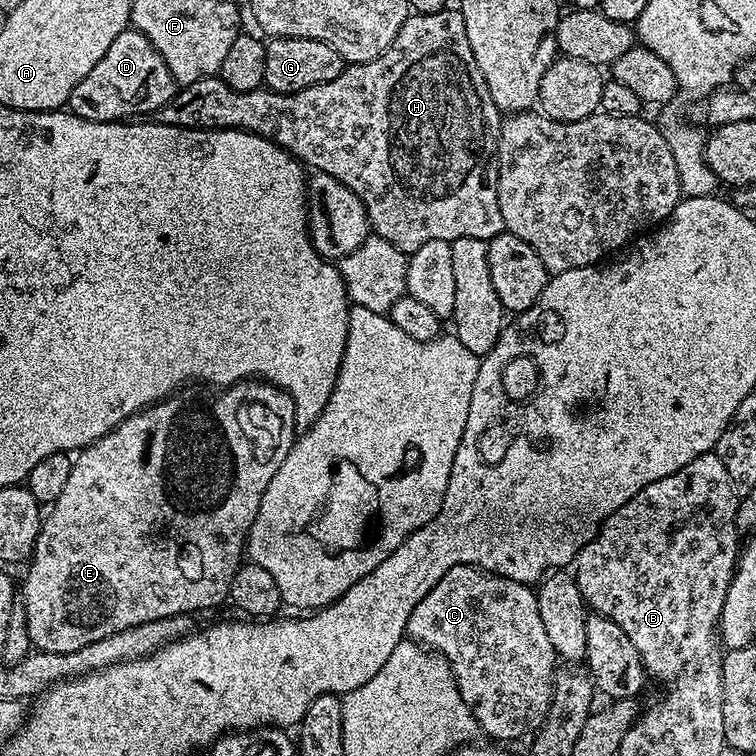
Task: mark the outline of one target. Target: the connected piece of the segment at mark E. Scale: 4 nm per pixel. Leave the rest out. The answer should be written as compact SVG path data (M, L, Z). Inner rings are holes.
M241 382L225 387L221 392L224 393L209 408L200 408L198 401L191 400L188 396L180 396L181 394L157 400L123 420L119 426L95 440L93 444L79 449L78 455L72 461L70 479L66 481L66 487L50 505L49 512L52 513L49 516L47 513L46 519L41 523L36 546L30 557L32 565L24 576L24 588L22 584L22 603L26 610L33 649L56 658L66 655L67 652L79 654L87 644L110 638L130 626L154 622L158 618L197 614L196 612L204 612L207 608L216 608L228 600L228 587L245 555L248 531L256 521L262 494L266 494L270 478L278 474L278 466L286 462L286 454L290 454L292 445L296 443L298 425L296 404L292 401L292 396L275 384Z

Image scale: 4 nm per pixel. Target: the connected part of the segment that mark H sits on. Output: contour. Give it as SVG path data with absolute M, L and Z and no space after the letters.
M449 6L443 12L422 14L417 12L409 14L406 22L402 22L402 30L398 30L398 38L390 42L390 46L376 60L365 64L348 64L334 82L326 82L318 86L310 86L306 90L297 92L270 92L261 86L252 92L239 92L230 90L226 82L219 75L207 76L193 84L183 85L176 95L166 102L154 114L155 123L179 128L203 128L215 130L217 128L239 128L242 132L253 132L283 148L290 156L296 157L301 164L317 172L330 174L330 178L338 178L342 186L346 186L362 202L368 215L371 231L390 242L405 254L418 250L427 240L447 240L449 242L458 238L478 238L490 241L498 233L505 231L502 222L502 210L498 206L498 162L496 161L496 147L500 137L502 113L497 108L490 90L486 86L486 78L482 78L482 70L478 70L478 62L474 62L474 50L470 50L470 38L466 38L466 22L462 14L455 7Z

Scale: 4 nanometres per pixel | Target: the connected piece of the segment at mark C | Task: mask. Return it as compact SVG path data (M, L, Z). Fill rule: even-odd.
M459 564L450 570L446 570L446 574L434 586L434 590L430 590L430 594L426 594L426 598L422 598L422 602L418 602L418 606L414 606L414 614L410 614L408 619L407 635L416 643L424 645L425 648L440 653L447 660L448 665L452 667L452 673L456 679L458 690L462 694L462 698L466 702L466 706L474 714L477 727L493 736L493 741L508 742L504 740L520 740L523 736L531 737L540 731L540 727L544 724L544 719L548 717L548 711L552 705L552 685L556 683L558 675L558 657L554 646L550 646L550 637L546 635L546 626L542 626L542 614L538 614L538 598L535 591L529 585L518 584L513 580L507 580L504 576L495 576L492 572L484 572L481 568L471 564Z

